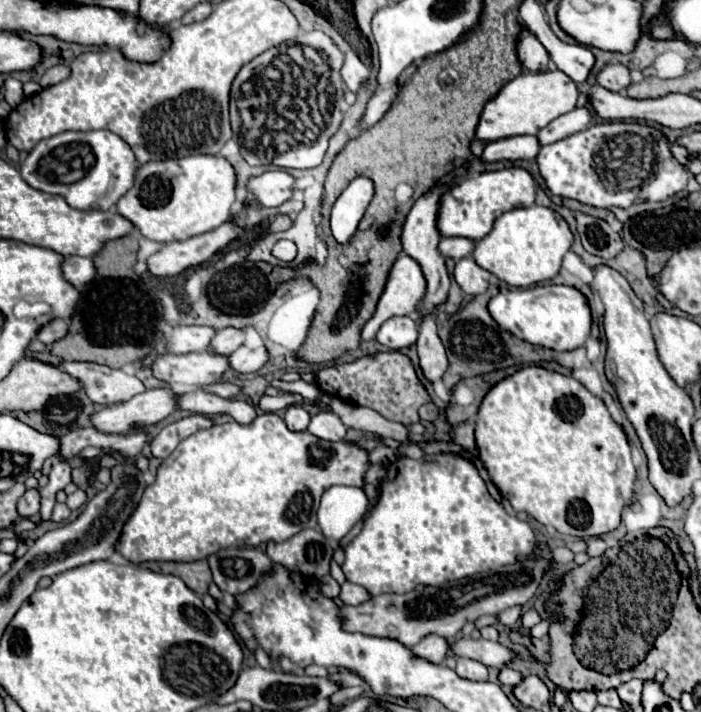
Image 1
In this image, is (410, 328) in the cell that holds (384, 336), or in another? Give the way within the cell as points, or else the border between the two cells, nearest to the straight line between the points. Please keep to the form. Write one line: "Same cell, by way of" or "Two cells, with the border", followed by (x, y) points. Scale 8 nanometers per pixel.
Same cell, by way of (384, 334)

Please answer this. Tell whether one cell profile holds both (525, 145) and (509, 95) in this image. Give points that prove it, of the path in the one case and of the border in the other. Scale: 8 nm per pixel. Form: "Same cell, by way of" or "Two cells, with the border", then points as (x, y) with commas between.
Two cells, with the border (487, 143), (493, 142), (494, 140), (500, 140), (500, 138), (509, 138), (510, 136), (537, 135)

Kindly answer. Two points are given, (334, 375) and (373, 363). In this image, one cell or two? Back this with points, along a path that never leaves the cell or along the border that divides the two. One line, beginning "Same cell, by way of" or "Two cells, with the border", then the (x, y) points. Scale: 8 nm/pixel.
Same cell, by way of (349, 372), (370, 362)

